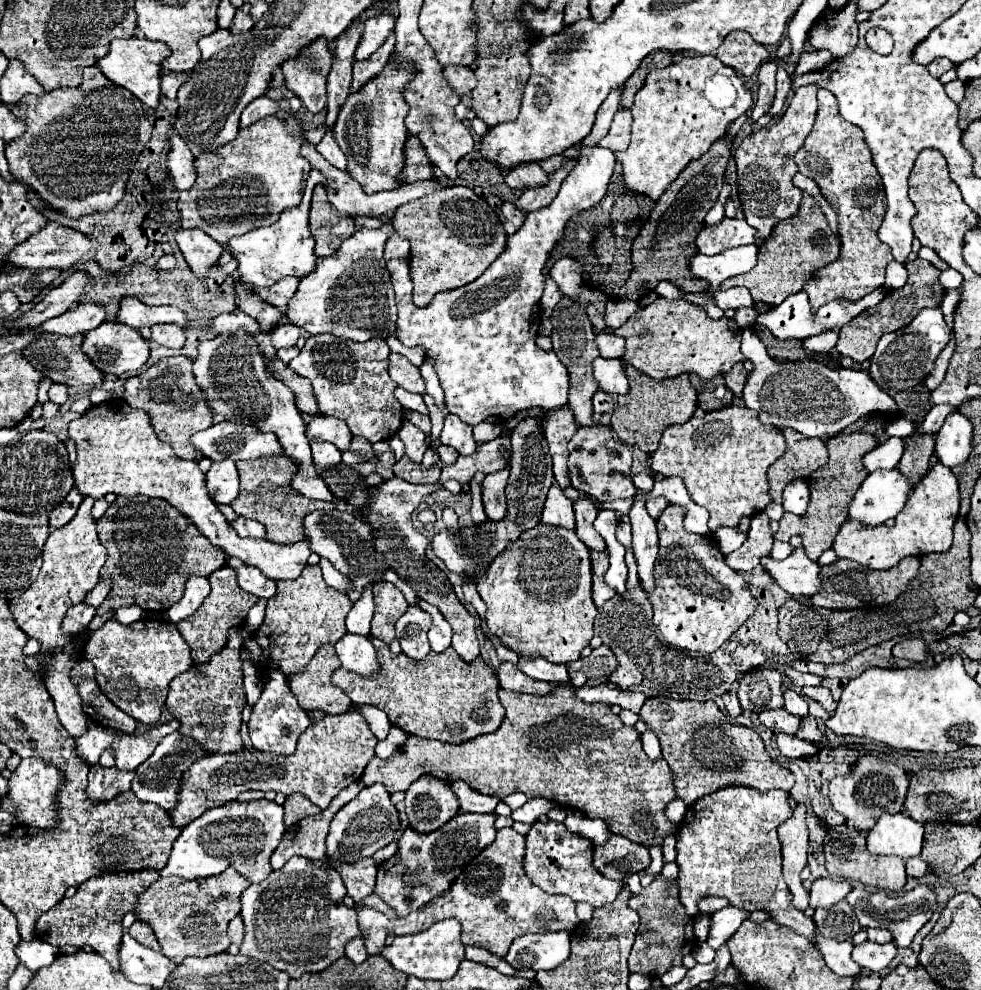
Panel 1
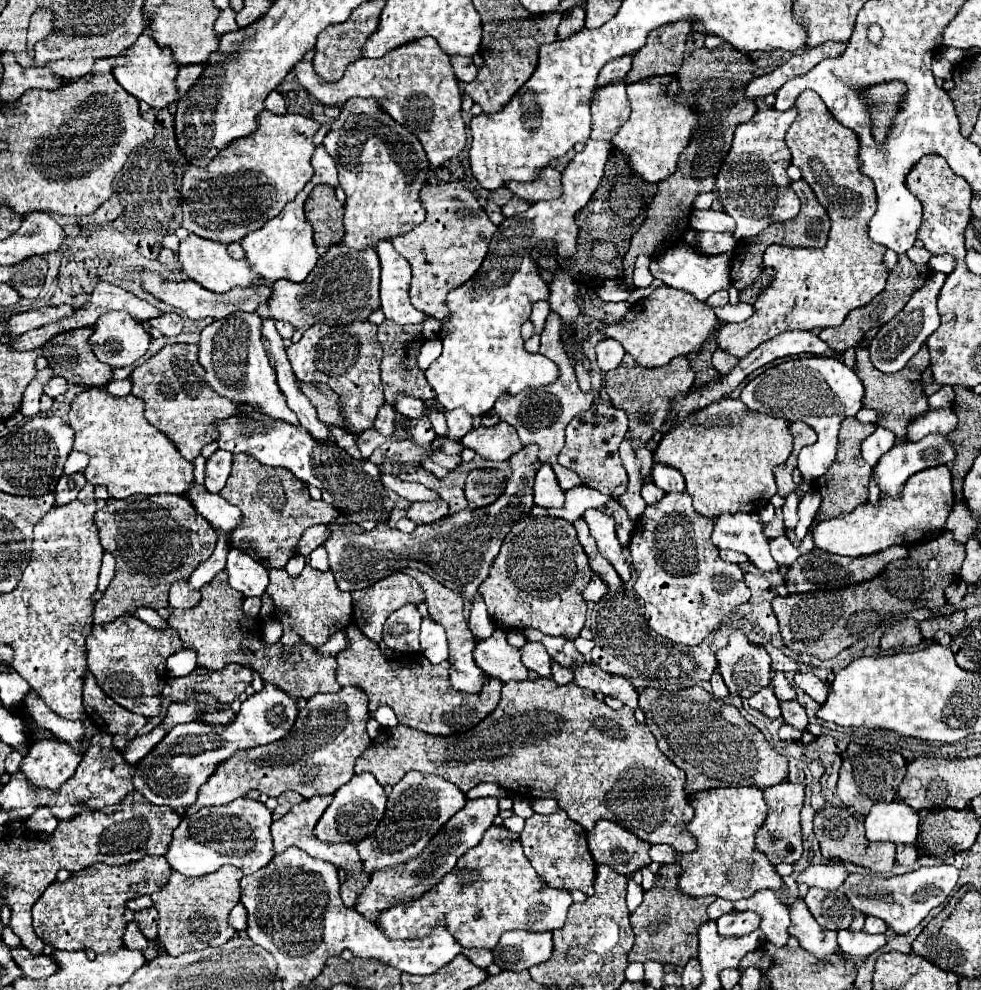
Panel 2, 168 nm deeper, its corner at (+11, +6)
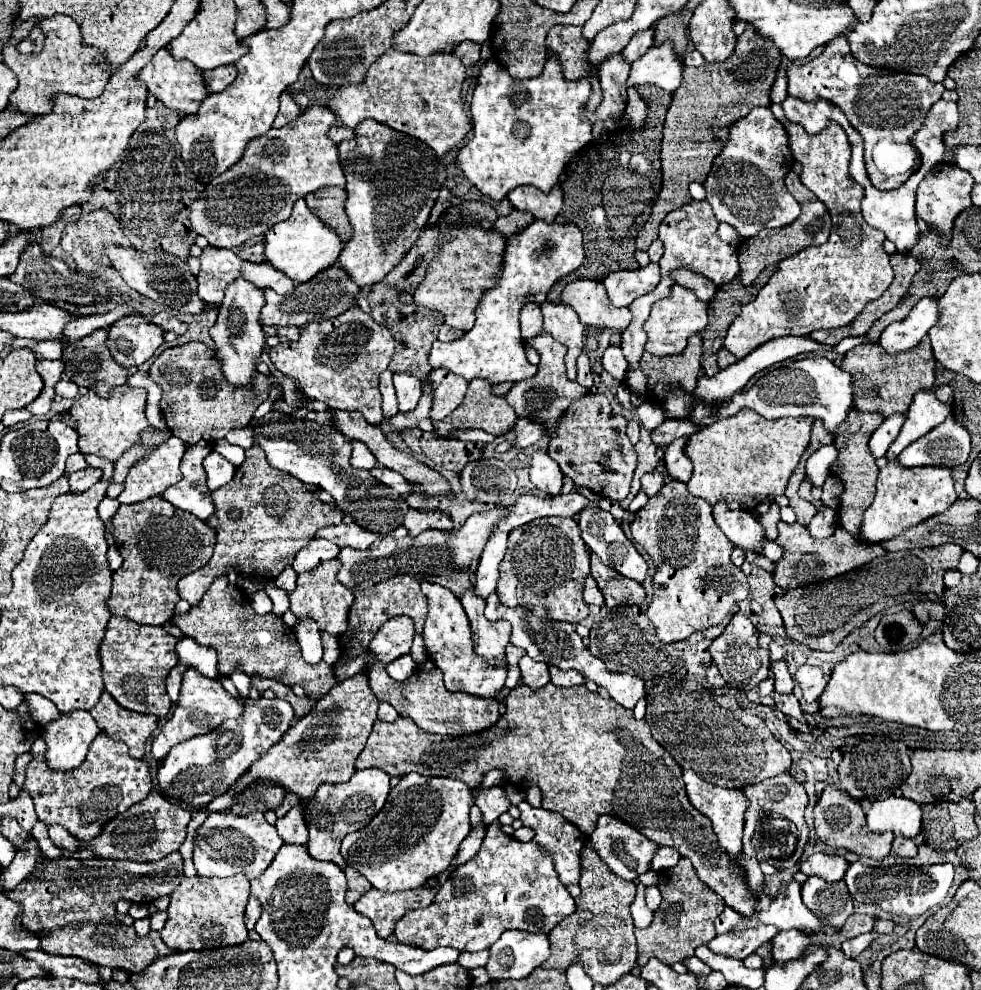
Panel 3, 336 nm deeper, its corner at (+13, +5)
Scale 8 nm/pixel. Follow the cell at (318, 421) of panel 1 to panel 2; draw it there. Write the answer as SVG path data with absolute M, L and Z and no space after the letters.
M328 426L328 430L330 430L330 434L334 436L334 442L344 450L344 452L348 452L352 458L362 458L360 454L358 454L358 448L356 448L356 444L354 444L354 434L350 434L350 432L346 432L344 428L340 428L340 426Z

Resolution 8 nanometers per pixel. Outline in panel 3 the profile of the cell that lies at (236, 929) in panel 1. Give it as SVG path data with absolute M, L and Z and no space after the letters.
M250 897L248 901L248 907L246 907L246 927L248 929L254 929L256 921L260 919L260 913L262 913L262 905L256 897Z

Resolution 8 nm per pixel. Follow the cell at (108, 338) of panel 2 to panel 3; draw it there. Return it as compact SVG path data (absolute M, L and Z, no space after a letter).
M142 315L122 317L116 325L110 327L108 347L114 359L126 369L140 367L162 343L164 331Z

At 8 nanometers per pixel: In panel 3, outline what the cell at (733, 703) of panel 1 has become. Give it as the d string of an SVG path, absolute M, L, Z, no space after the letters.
M712 663L710 667L708 667L708 671L706 671L706 679L708 679L708 683L714 687L714 689L722 689L724 685L726 685L726 681L722 679L722 675L720 675L720 671L718 671L718 667Z

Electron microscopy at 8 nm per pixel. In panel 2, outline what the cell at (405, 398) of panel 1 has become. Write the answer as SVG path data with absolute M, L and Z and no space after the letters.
M431 409L429 410L428 415L436 435L446 438L448 428L446 426L444 412L437 409Z

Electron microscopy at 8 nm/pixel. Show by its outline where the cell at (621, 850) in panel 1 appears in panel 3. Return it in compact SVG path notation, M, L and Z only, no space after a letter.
M602 815L598 819L598 825L594 833L590 835L590 843L596 849L596 853L602 857L602 861L622 879L626 881L636 881L642 873L650 869L650 861L658 851L658 845L650 839L646 839L642 833L638 833L632 825L612 817L612 815Z

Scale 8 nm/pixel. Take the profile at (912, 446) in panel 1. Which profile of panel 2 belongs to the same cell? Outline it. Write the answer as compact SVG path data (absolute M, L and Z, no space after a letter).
M926 344L922 346L922 350L902 368L902 372L896 372L896 374L884 374L880 370L876 370L868 358L868 350L866 348L856 348L856 374L858 378L862 380L864 388L866 388L866 394L864 394L864 406L866 408L872 408L880 414L880 420L878 420L878 426L884 426L888 430L894 432L894 436L898 440L906 440L906 428L912 420L916 418L922 418L928 410L928 400L922 392L922 386L920 386L920 374L928 368L930 364L930 356L928 356L928 348Z

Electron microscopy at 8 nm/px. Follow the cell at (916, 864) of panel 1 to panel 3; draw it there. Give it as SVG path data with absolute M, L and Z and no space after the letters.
M896 837L892 843L892 851L900 857L914 857L916 855L916 843L908 837Z

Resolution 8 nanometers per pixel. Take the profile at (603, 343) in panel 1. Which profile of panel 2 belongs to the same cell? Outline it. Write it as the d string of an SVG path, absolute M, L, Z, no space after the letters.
M604 338L596 344L596 362L604 372L614 370L622 362L622 356L624 356L624 348L614 338Z

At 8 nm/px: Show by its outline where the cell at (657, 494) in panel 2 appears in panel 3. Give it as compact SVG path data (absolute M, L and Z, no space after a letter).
M656 471L642 475L642 491L644 491L648 497L656 495L662 485L664 485L664 477L662 477L660 473L656 473Z

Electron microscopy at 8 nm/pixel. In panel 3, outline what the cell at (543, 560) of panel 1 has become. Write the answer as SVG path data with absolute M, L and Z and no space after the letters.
M564 517L534 519L510 533L508 551L500 563L498 595L508 607L544 605L552 619L580 623L588 617L588 605L582 599L582 587L588 573L590 551L586 551L578 523Z

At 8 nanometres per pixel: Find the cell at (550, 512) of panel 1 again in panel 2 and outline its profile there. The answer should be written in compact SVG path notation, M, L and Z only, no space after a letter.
M546 464L536 472L534 504L540 508L560 508L564 504L564 492L556 482L554 470Z

